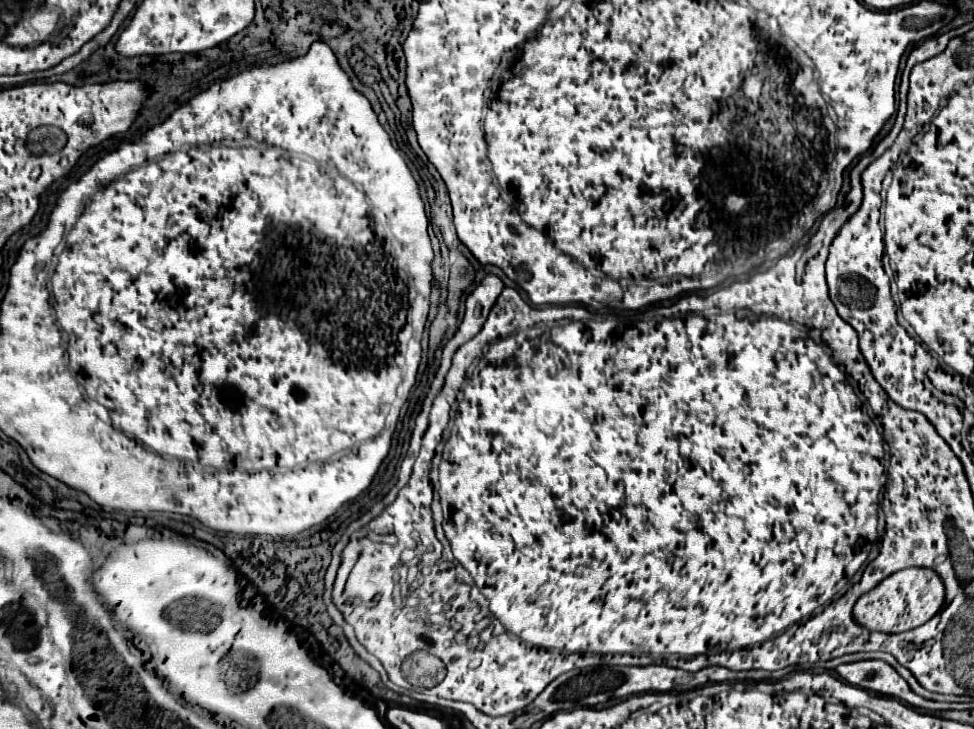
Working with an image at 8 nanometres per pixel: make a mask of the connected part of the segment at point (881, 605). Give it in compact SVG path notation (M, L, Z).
M911 567L883 579L879 587L869 591L855 603L853 613L855 613L855 619L871 631L901 633L923 625L925 621L935 617L943 605L945 605L945 583L941 575L933 569Z

